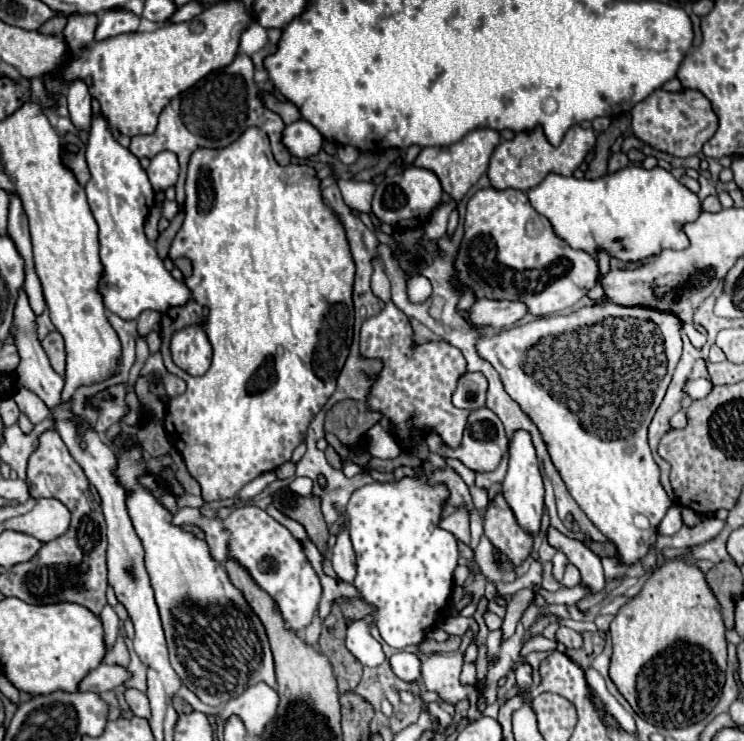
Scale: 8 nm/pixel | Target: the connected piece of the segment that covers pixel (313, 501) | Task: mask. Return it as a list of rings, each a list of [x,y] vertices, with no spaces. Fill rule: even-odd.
[[[280,489],[272,495],[272,503],[278,511],[286,517],[298,521],[308,531],[308,537],[316,543],[316,547],[326,555],[326,541],[328,541],[328,527],[320,513],[320,499],[318,497],[300,497],[292,491]]]

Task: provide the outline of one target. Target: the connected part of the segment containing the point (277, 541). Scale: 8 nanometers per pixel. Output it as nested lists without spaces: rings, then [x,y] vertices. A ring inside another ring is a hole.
[[[185,507],[174,515],[174,525],[184,523],[200,527],[204,531],[214,559],[238,559],[238,563],[242,563],[250,571],[254,581],[278,603],[286,619],[286,627],[302,631],[312,621],[312,615],[318,609],[322,597],[320,579],[304,555],[302,543],[264,509],[240,507],[228,519],[210,519],[202,515],[198,508]]]

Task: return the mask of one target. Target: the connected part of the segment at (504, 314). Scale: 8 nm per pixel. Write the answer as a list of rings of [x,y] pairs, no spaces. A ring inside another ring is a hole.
[[[478,299],[470,309],[470,321],[478,327],[502,329],[512,327],[528,313],[524,301],[500,301],[500,299]]]

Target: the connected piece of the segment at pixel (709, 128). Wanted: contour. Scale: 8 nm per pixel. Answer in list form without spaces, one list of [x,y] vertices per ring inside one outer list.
[[[664,89],[654,91],[648,99],[632,107],[632,133],[642,143],[654,147],[656,151],[674,157],[692,157],[702,151],[702,145],[712,139],[718,129],[718,117],[712,103],[694,89],[682,89],[678,93],[668,93]]]

